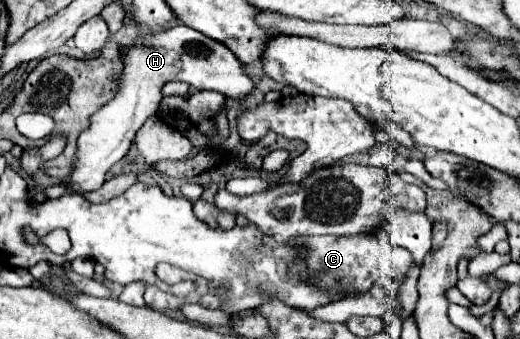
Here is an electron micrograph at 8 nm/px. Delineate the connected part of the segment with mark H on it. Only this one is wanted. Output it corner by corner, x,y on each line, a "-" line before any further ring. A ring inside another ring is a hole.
177,25
151,35
151,41
135,41
123,53
123,71
117,77
119,87
115,99
93,113
89,129
79,135
77,153
71,163
71,173
65,177
65,185
69,185
75,193
95,191
103,185
105,173
113,163
127,155
137,131
143,127
147,117
157,113
157,107
163,99
161,87
167,81
185,81
195,89
221,91
225,97
235,101
245,99
253,91
253,81
243,71
239,59
223,43
215,43
195,29

